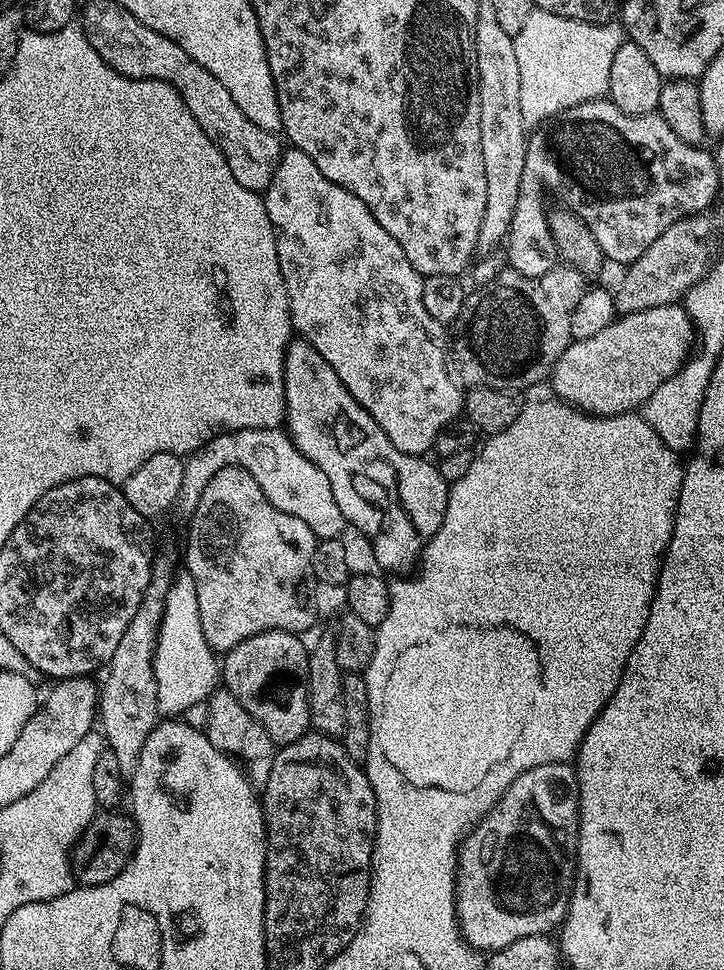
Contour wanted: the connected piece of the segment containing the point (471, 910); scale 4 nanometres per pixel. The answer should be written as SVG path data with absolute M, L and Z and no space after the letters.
M543 764L526 770L518 778L514 778L514 782L504 791L500 801L477 822L475 828L459 845L456 858L456 923L459 925L462 939L474 950L491 954L497 952L499 948L510 946L510 942L518 942L518 938L551 933L551 928L553 927L553 931L568 913L568 898L572 894L576 875L576 831L580 828L580 801L576 795L575 783L568 781L567 784L564 781L564 770L559 764Z

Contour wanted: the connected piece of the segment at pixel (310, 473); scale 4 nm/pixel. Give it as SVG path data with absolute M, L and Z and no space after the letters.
M251 428L250 430L238 430L237 432L223 432L218 434L210 442L206 442L196 452L188 453L184 460L184 469L182 470L182 490L178 490L178 508L184 511L184 514L190 514L198 506L202 498L202 490L206 490L206 482L218 474L218 470L223 468L241 468L262 486L262 494L278 510L286 514L294 514L294 518L306 522L310 530L316 535L317 541L335 540L343 537L346 529L346 521L342 510L338 510L338 502L334 502L334 490L330 490L330 481L326 479L326 474L314 466L314 462L307 460L301 452L297 450L287 431L280 428Z

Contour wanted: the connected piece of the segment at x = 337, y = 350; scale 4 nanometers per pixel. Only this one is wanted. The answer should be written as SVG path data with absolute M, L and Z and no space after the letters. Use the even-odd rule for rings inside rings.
M289 147L281 155L278 166L274 170L274 178L263 193L262 199L268 211L272 229L276 231L278 262L282 270L282 278L286 282L293 329L299 333L302 339L310 342L310 346L314 346L314 350L318 350L318 354L322 354L322 358L326 358L326 362L330 362L330 366L334 366L334 374L338 374L338 378L342 378L342 386L346 386L346 390L350 390L352 397L370 413L374 422L378 422L378 426L382 426L386 438L390 438L390 442L394 442L394 446L398 446L398 450L411 456L424 456L427 448L429 451L433 447L437 434L447 424L451 424L453 420L457 419L462 412L461 393L456 393L456 388L452 385L451 378L448 377L448 364L444 361L445 325L432 318L426 312L425 303L422 302L424 277L418 270L414 270L414 266L410 266L410 258L406 258L402 246L398 246L398 242L394 242L394 238L390 238L390 234L386 234L386 230L382 230L382 226L378 226L378 218L374 218L374 214L370 214L366 202L362 202L362 198L354 198L354 194L350 194L350 190L342 190L342 186L327 180L322 174L322 170L318 170L318 166L314 166L314 162L310 162L310 158L306 158L306 154L302 154L302 150Z

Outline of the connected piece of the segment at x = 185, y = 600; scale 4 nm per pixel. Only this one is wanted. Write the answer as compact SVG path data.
M191 578L175 579L164 600L164 618L160 623L160 637L156 640L156 656L152 660L156 675L156 707L164 714L182 714L194 706L194 702L207 700L218 687L222 668L212 648L202 634L202 622L198 618L198 590Z

